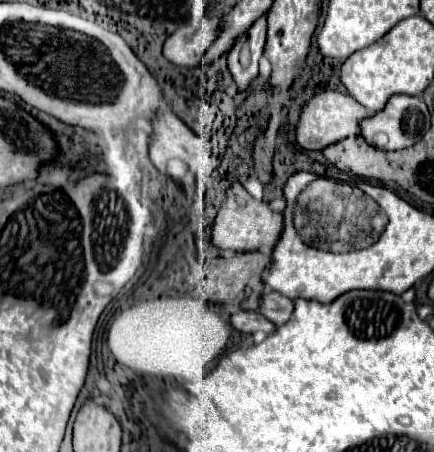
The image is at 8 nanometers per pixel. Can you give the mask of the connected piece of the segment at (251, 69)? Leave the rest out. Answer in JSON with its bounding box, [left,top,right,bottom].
[228,16,266,92]

